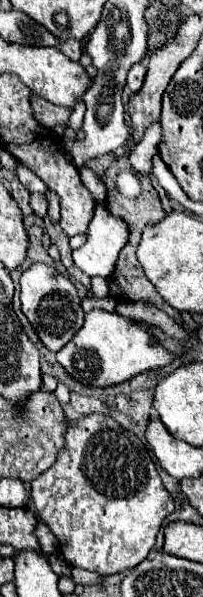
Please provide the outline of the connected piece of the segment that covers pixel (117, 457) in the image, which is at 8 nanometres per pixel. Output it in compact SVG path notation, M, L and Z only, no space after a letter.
M87 414L69 420L65 448L55 462L31 482L31 496L39 518L51 528L59 542L59 554L71 564L101 576L111 576L135 568L155 544L163 520L173 512L173 498L165 490L147 446L119 422L105 414Z

